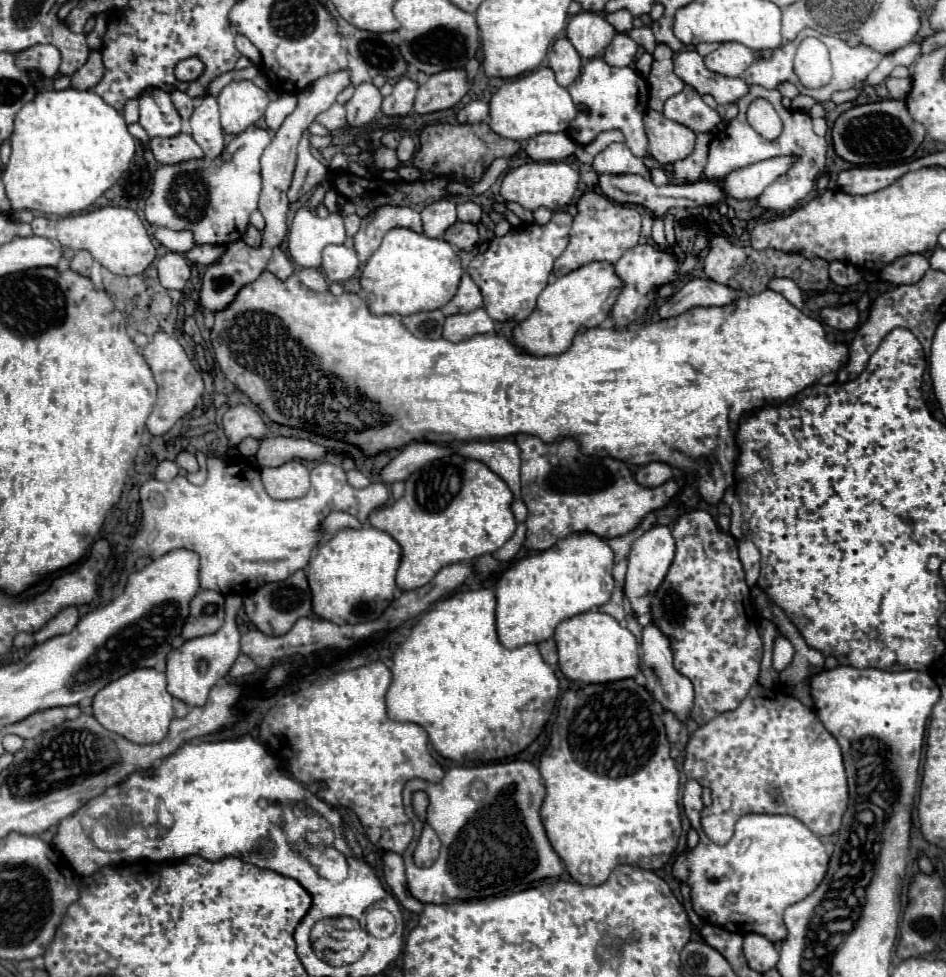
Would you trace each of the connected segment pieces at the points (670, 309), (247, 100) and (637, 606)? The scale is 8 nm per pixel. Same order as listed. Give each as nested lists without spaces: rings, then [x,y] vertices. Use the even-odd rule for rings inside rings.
[[[690,280],[680,292],[672,294],[660,306],[660,318],[672,318],[694,306],[724,306],[730,304],[740,292],[712,280]]]
[[[248,80],[230,82],[218,94],[224,132],[232,136],[244,132],[248,126],[252,126],[258,118],[264,116],[268,102],[270,102],[268,94],[254,82]]]
[[[654,526],[648,532],[644,532],[630,550],[628,556],[628,572],[626,572],[626,582],[624,582],[624,594],[630,600],[632,612],[636,616],[648,614],[650,612],[650,602],[654,592],[660,588],[662,580],[666,578],[666,572],[674,560],[674,538],[670,534],[668,526]]]

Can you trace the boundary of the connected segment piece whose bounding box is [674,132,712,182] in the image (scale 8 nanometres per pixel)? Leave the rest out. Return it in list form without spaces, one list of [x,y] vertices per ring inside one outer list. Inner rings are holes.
[[[712,132],[706,134],[698,134],[696,136],[696,146],[694,152],[690,156],[686,156],[684,160],[674,162],[674,176],[680,182],[696,182],[706,166],[706,156],[708,156],[708,144],[712,140]]]

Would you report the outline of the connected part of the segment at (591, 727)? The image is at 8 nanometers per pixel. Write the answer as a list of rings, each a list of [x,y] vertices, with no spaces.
[[[632,678],[566,690],[560,698],[554,722],[558,730],[540,758],[540,774],[546,784],[540,816],[552,848],[578,884],[604,884],[618,864],[634,864],[656,872],[666,866],[678,846],[682,834],[678,803],[680,776],[670,758],[670,742],[660,710],[654,696]]]

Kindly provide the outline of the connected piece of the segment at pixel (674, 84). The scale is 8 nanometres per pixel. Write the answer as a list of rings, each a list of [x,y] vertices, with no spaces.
[[[664,44],[656,46],[652,72],[648,76],[648,86],[650,86],[648,106],[658,112],[662,112],[662,106],[666,102],[666,92],[680,92],[684,88],[684,82],[672,72],[672,58],[674,52],[668,46]]]

